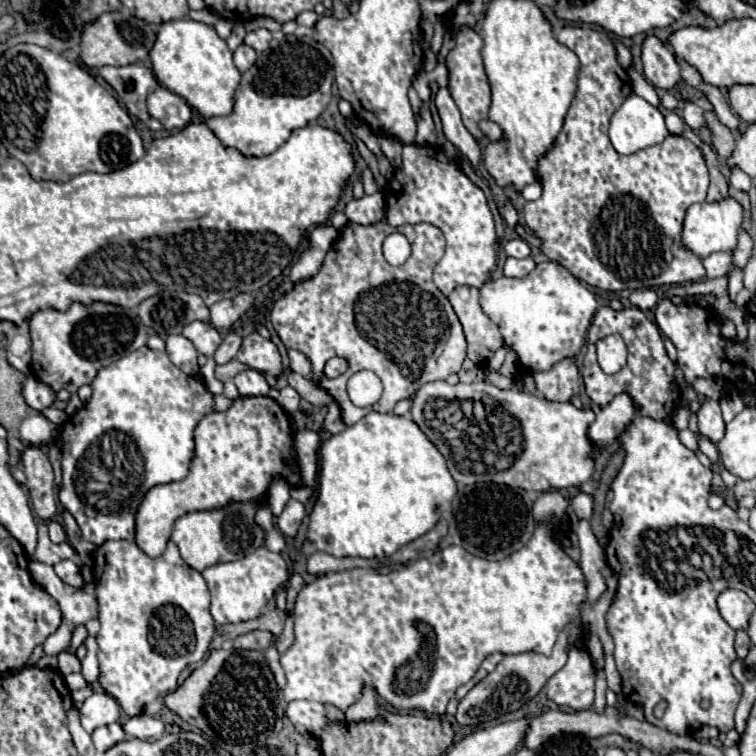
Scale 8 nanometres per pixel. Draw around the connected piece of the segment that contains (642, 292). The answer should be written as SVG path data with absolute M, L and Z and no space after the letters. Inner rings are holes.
M638 289L638 291L632 291L628 299L630 299L630 303L632 303L632 305L636 305L636 307L638 307L638 309L642 309L642 311L652 309L652 307L658 303L656 293L652 293L650 289Z

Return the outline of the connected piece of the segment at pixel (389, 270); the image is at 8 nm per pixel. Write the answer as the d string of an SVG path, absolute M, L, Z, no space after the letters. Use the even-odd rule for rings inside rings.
M380 221L376 225L362 227L356 223L348 223L340 231L332 249L328 251L318 275L314 275L308 281L296 283L296 287L290 293L286 293L280 301L274 303L270 321L276 333L280 335L286 347L302 351L312 361L314 381L336 399L336 403L342 409L346 425L358 423L370 411L388 413L400 399L410 399L422 385L430 381L442 381L448 375L460 371L462 361L466 359L466 337L450 301L446 299L444 293L436 289L432 281L432 271L442 255L444 255L444 235L434 225L416 223L416 225L390 227L386 221ZM390 233L402 233L412 245L412 255L400 267L392 267L382 255L382 243ZM332 357L346 359L348 371L342 377L324 379L322 377L324 363ZM362 369L374 371L384 383L384 393L380 401L364 409L354 407L346 393L346 381L356 371Z

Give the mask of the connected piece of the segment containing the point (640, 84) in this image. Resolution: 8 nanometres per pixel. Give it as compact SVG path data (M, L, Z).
M630 69L628 73L630 73L630 79L632 79L634 93L638 93L640 97L644 97L644 99L646 99L650 105L660 107L660 99L658 99L658 95L656 95L654 87L652 87L652 85L648 85L648 83L646 83L646 79L644 79L642 75L638 75L634 69Z

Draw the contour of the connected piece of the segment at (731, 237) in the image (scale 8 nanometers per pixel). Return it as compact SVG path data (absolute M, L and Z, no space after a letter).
M726 197L726 199L714 201L714 203L692 205L684 219L682 243L684 243L684 247L692 249L702 259L716 251L734 251L742 223L744 223L744 209L734 197Z

